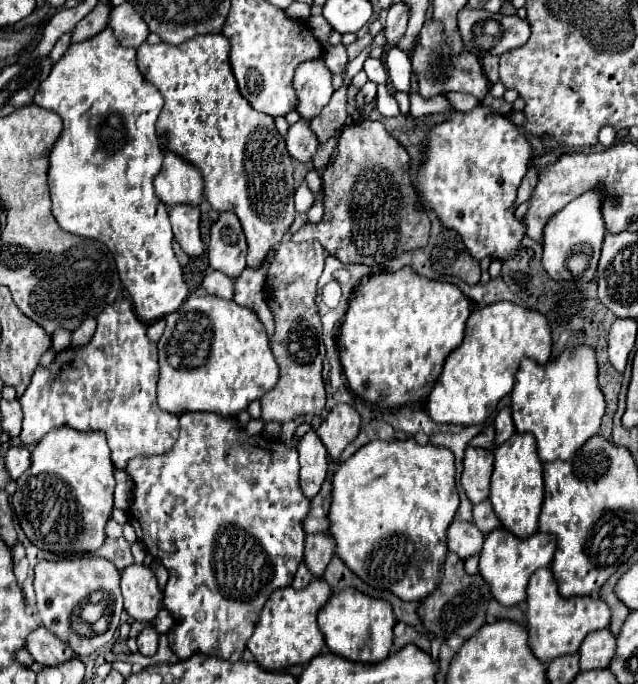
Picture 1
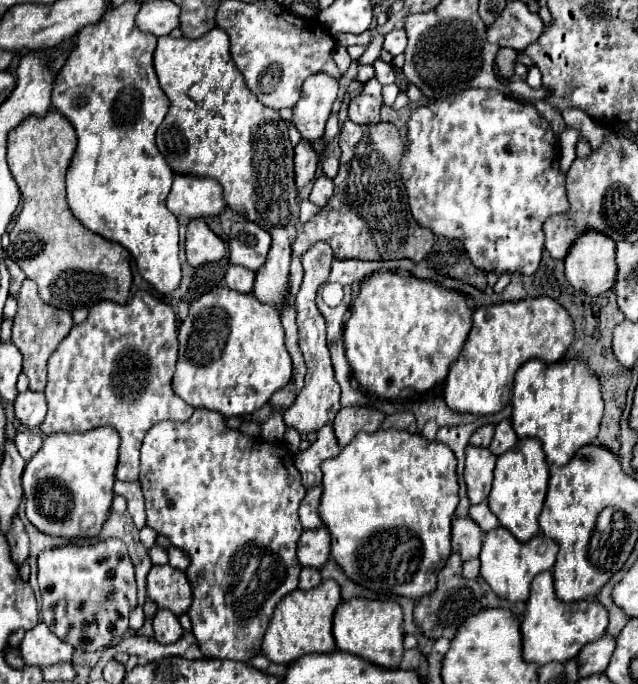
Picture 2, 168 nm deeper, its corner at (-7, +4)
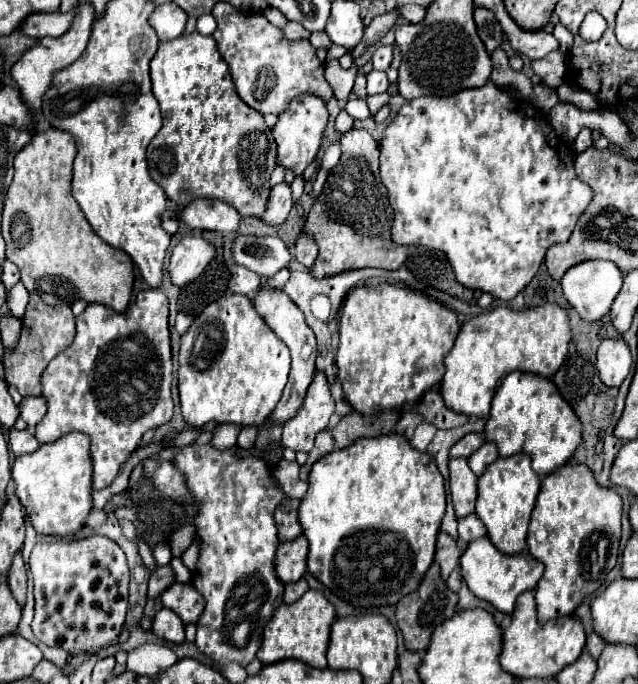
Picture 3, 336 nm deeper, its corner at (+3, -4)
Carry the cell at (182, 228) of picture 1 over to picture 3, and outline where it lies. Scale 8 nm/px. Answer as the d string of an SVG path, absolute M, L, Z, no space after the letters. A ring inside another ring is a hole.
M184 236L172 250L170 258L170 278L176 286L184 286L198 278L204 268L214 260L216 248L200 236Z

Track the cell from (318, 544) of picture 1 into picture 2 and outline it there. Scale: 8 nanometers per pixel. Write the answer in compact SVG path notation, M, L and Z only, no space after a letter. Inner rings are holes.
M316 528L316 530L304 530L298 540L298 560L302 566L308 568L322 568L326 560L330 558L330 534L328 530Z

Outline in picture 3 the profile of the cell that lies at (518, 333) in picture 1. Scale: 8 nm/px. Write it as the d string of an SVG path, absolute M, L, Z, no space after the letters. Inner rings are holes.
M556 304L524 310L494 308L470 318L462 324L456 344L444 358L446 374L442 380L442 398L446 408L466 416L486 418L490 414L492 398L506 374L522 370L550 378L562 366L568 342L570 326L566 312Z

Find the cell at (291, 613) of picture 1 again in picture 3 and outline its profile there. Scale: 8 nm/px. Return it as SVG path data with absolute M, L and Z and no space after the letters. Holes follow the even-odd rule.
M308 590L298 602L294 604L280 604L264 628L262 646L258 650L258 660L262 664L274 664L286 658L302 660L314 668L326 668L326 650L330 638L330 624L334 622L336 612L334 606L326 600L320 590Z

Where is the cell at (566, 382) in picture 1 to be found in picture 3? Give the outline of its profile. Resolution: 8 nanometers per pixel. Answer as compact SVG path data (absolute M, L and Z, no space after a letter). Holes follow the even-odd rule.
M516 370L502 380L492 400L484 436L498 444L502 458L518 452L530 454L532 470L538 476L546 476L572 458L582 440L582 422L562 394L558 394L558 388L550 378Z

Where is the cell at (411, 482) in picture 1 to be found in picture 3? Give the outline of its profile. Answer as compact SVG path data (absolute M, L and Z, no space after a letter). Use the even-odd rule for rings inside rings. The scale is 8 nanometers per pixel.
M386 434L386 436L378 436L378 438L360 438L354 444L350 444L344 450L334 450L328 456L322 456L322 460L318 460L312 466L310 478L308 478L308 492L302 498L300 504L300 524L304 528L304 536L308 538L310 544L310 552L308 552L308 570L326 586L330 588L338 598L348 598L346 602L352 606L360 606L360 608L378 608L378 606L396 606L404 596L408 596L410 592L414 592L418 588L418 584L422 582L422 576L428 572L428 568L434 562L434 552L436 552L436 536L440 532L440 522L444 516L444 508L446 508L446 490L444 490L444 478L440 474L440 470L436 468L436 462L430 454L426 452L418 452L416 448L410 446L410 442L398 434Z

